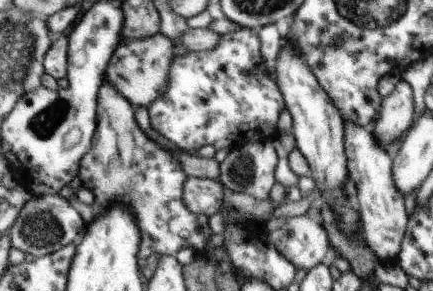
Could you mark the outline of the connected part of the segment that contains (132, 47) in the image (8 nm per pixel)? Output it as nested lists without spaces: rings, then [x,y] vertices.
[[[162,34],[148,39],[122,39],[108,63],[105,78],[130,104],[135,107],[149,106],[167,91],[172,58],[176,57],[175,44]]]

